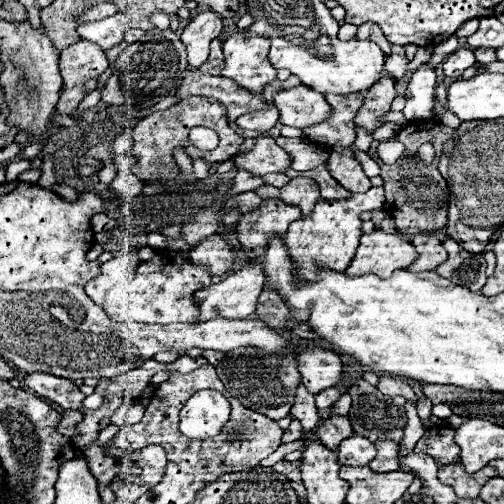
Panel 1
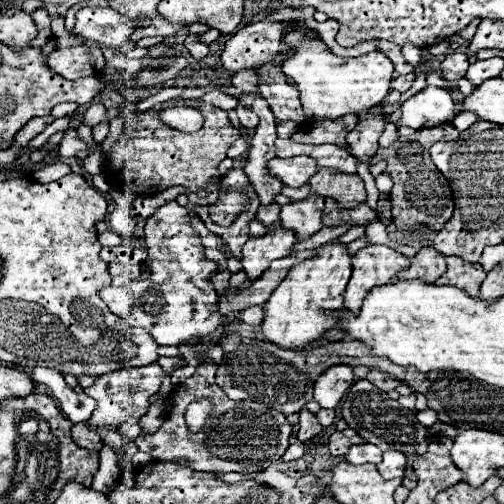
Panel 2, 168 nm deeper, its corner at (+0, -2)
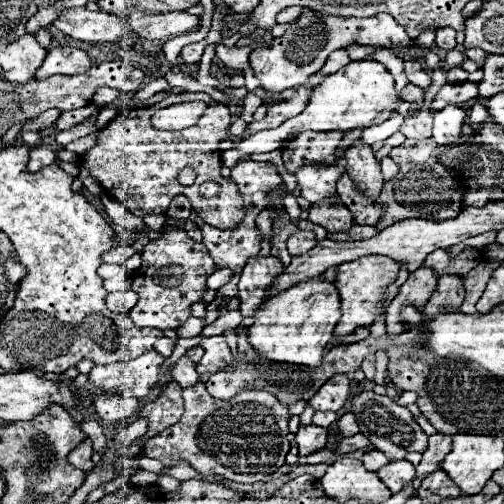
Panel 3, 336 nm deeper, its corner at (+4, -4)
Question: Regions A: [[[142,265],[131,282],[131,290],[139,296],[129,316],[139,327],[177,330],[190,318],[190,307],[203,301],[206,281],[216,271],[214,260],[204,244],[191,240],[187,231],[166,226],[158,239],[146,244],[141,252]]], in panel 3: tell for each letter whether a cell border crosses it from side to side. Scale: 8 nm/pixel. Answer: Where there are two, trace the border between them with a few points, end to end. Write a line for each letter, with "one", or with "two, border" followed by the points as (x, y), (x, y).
A: one

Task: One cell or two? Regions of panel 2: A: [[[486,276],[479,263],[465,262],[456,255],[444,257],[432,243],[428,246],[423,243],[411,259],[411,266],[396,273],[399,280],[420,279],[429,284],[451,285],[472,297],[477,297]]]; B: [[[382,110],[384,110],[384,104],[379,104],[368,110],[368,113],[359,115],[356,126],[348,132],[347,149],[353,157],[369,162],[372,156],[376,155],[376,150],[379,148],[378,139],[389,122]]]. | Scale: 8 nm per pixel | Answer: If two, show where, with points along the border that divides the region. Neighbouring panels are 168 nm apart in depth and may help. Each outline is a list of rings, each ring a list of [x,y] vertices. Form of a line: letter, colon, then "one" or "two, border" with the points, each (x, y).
A: two, border (446, 257), (446, 269), (435, 282)
B: one

